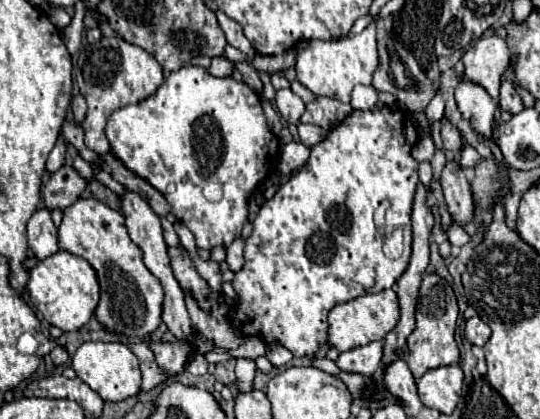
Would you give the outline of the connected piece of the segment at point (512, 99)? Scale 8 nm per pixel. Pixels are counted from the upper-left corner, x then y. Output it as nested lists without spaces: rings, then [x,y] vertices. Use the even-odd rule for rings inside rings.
[[[504,80],[502,86],[500,86],[500,108],[510,112],[510,114],[516,114],[516,112],[524,110],[524,104],[522,104],[520,96],[516,94],[512,82],[508,82],[508,80]]]

